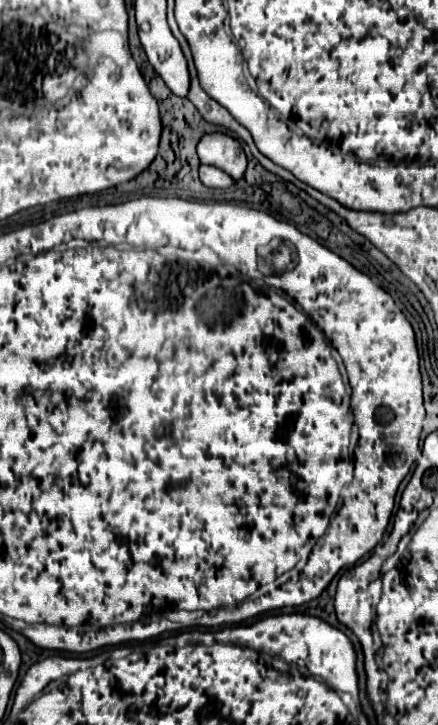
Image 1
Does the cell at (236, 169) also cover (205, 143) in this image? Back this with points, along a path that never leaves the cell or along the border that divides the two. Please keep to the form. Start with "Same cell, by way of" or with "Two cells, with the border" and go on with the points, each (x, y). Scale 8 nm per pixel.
Same cell, by way of (219, 156)

